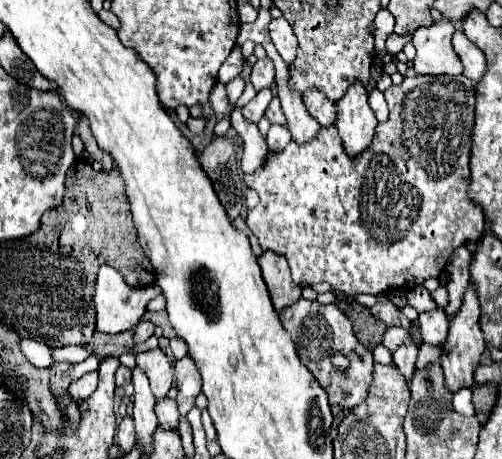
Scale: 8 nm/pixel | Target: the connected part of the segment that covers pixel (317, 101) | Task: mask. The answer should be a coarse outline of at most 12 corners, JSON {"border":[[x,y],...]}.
{"border":[[306,92],[308,112],[322,124],[332,126],[336,106],[320,92]]}

